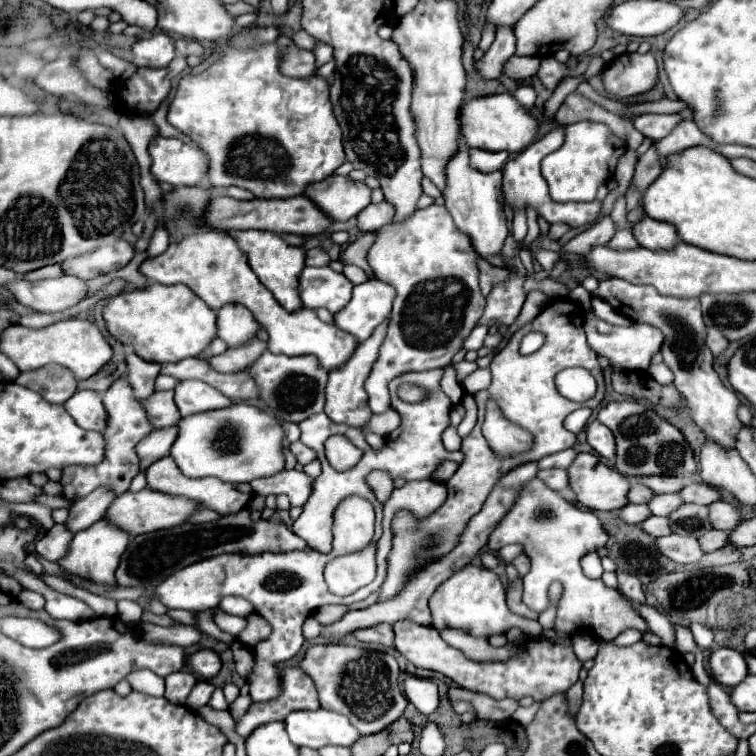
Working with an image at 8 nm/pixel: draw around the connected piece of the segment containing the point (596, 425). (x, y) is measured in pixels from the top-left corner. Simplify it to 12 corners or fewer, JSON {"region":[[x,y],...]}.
{"region":[[598,420],[586,424],[588,444],[614,460],[616,444],[610,428]]}

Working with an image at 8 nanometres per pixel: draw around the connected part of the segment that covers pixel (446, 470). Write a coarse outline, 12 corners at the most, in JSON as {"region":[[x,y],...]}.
{"region":[[442,462],[432,474],[436,482],[446,482],[458,470],[456,462]]}

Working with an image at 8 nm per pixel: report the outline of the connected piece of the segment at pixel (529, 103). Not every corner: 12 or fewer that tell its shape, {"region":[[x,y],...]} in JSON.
{"region":[[520,86],[514,98],[530,110],[536,100],[532,86]]}

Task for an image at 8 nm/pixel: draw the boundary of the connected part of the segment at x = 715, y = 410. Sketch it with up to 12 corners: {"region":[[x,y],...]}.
{"region":[[602,280],[594,296],[662,330],[662,356],[706,440],[736,448],[700,300]]}

